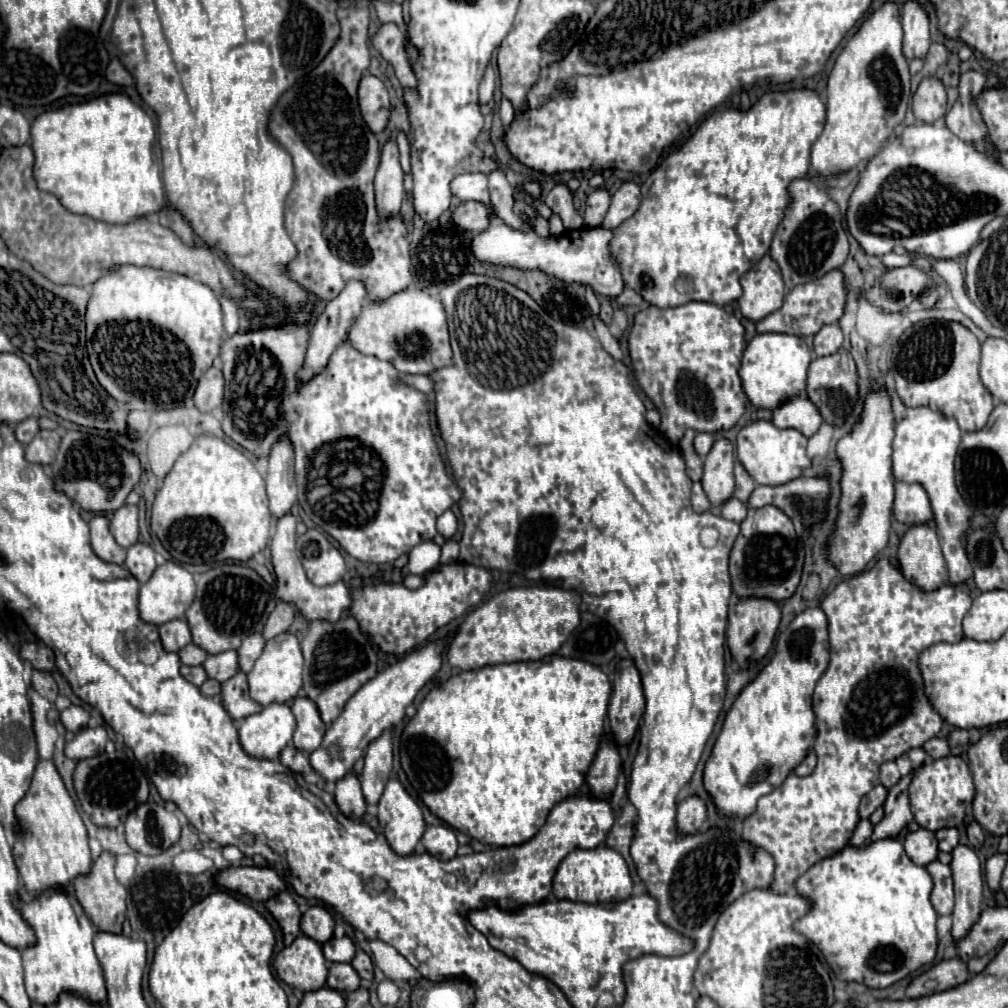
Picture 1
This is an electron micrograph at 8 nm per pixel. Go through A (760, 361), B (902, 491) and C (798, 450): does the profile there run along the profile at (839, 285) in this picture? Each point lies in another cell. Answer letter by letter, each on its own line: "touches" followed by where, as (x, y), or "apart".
A: touches (783, 333)
B: apart
C: apart

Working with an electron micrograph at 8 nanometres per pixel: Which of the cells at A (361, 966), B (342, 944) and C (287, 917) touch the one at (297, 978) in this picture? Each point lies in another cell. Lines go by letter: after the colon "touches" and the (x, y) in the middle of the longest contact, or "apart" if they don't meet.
A: apart
B: touches (323, 954)
C: touches (293, 940)

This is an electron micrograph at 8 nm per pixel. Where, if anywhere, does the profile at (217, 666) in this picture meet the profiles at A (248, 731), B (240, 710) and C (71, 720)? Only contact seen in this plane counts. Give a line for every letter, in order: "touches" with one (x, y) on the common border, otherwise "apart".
A: apart
B: touches (230, 677)
C: apart

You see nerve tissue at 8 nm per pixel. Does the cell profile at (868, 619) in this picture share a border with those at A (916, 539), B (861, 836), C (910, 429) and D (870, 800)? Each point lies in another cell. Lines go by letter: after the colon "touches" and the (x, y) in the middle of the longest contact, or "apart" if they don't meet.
A: touches (917, 585)
B: touches (852, 833)
C: touches (955, 585)
D: touches (862, 798)

